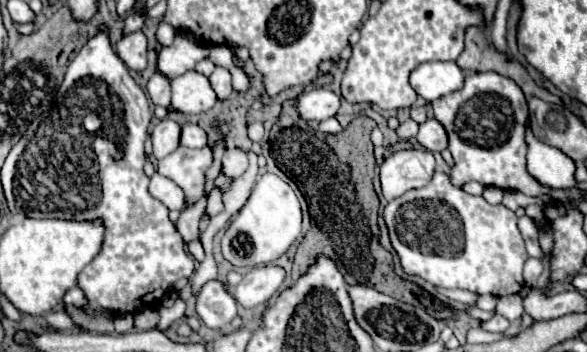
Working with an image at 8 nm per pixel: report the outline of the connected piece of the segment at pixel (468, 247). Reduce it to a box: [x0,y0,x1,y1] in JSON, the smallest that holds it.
[384,172,528,296]

